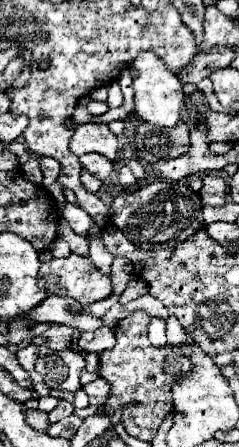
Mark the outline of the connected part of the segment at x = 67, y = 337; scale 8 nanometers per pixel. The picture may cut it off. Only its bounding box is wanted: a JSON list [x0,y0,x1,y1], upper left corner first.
[43,324,73,350]

